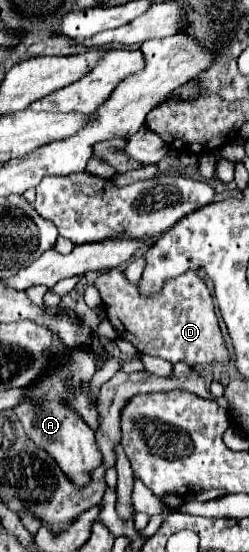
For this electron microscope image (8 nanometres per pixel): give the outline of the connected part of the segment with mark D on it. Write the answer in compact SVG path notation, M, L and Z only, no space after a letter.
M122 268L102 272L94 280L94 286L116 334L132 342L138 352L164 358L172 364L186 362L192 368L198 364L224 364L228 360L228 348L224 346L218 328L212 294L196 270L188 270L186 274L172 278L166 286L162 286L162 290L158 290L158 294L152 296L142 296L138 282L128 282Z

